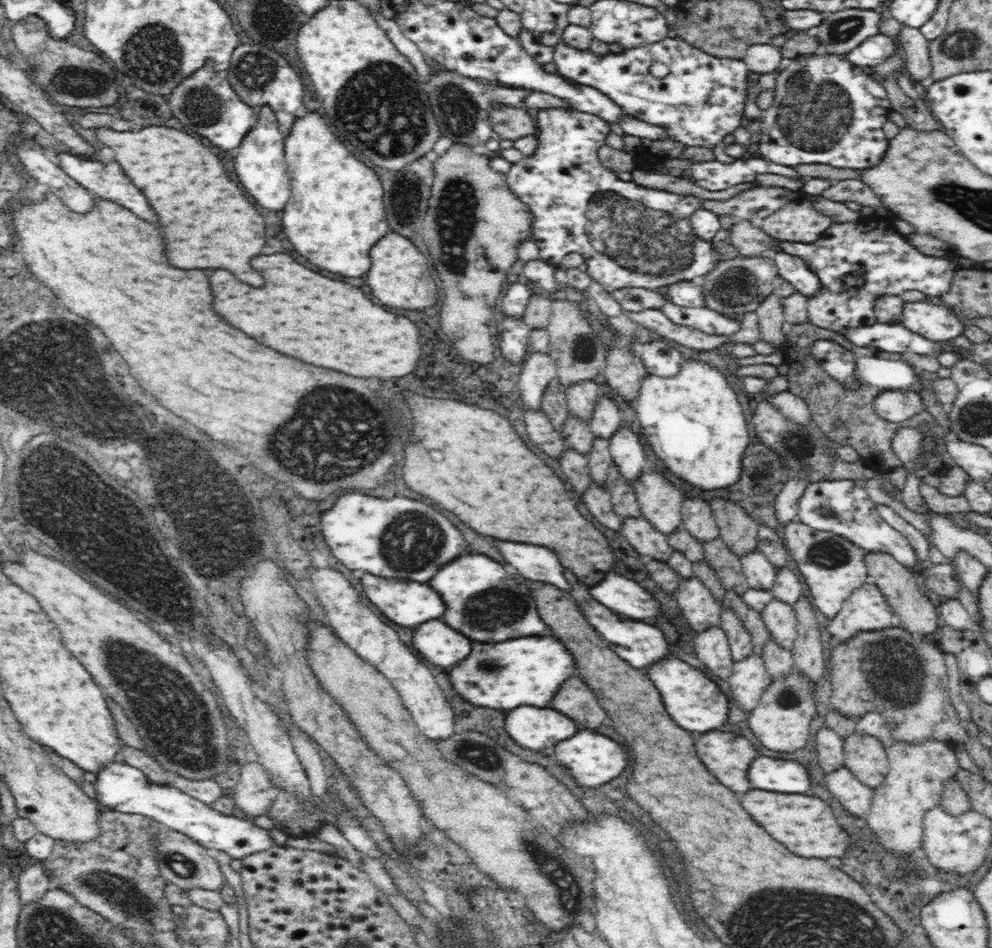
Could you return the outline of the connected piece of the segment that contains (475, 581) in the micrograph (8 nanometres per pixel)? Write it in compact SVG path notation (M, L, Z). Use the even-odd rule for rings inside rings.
M484 554L460 556L454 562L448 562L448 566L442 566L430 580L430 586L442 596L446 604L442 620L468 638L490 644L530 635L551 634L538 614L535 600L526 594L526 588L541 588L543 584L540 580L524 578L520 573L515 578L502 564Z

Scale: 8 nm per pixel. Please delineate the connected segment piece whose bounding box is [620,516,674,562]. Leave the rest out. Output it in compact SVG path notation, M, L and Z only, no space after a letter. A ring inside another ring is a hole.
M622 517L620 530L634 550L642 557L667 562L673 553L668 535L658 532L644 517Z

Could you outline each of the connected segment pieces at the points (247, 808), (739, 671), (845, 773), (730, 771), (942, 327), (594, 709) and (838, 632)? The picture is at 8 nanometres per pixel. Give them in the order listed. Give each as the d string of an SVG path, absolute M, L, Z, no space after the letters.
M260 763L244 764L239 781L231 786L234 790L232 800L242 813L246 813L251 818L268 815L276 788L273 788L267 770Z
M757 654L735 662L730 678L727 679L732 698L747 715L758 706L762 694L771 684L764 659Z
M845 766L826 776L826 788L850 814L854 816L869 814L874 791L862 784Z
M710 731L694 735L694 748L700 762L730 790L750 790L748 770L758 752L744 736L732 731Z
M929 301L905 302L899 322L904 328L929 339L946 343L962 336L962 321L946 307Z
M579 676L562 682L562 688L558 688L550 706L586 728L599 728L602 724L608 724L606 711Z
M864 583L852 591L827 626L833 642L846 642L858 632L892 627L893 611L876 584Z

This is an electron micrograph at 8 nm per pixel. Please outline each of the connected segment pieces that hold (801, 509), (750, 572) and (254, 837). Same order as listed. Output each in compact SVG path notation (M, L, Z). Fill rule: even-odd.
M852 479L811 482L806 486L804 494L801 494L798 501L797 520L806 524L814 530L833 532L842 538L846 538L862 550L868 552L886 552L892 555L902 566L911 571L916 567L916 551L902 533L890 526L880 515L877 504L874 503L866 493L865 488L857 481Z
M756 550L740 557L741 567L749 588L756 590L771 590L776 580L777 569L762 554Z
M112 761L96 774L94 790L98 793L97 800L120 813L142 815L158 823L166 825L172 830L185 834L191 840L206 848L222 850L232 858L243 858L263 850L276 847L270 839L268 831L236 816L224 815L189 794L182 792L172 784L156 785L148 781L146 773L130 763Z

